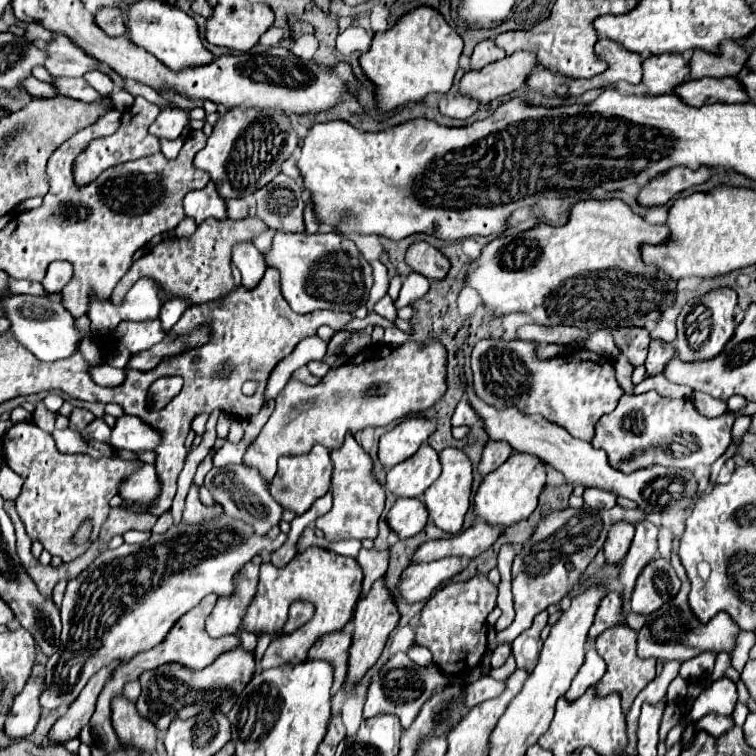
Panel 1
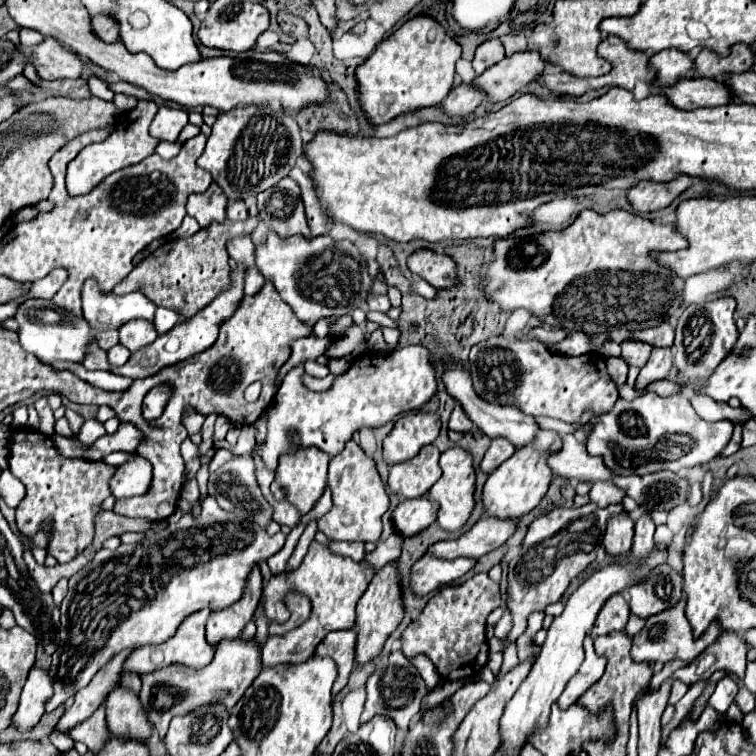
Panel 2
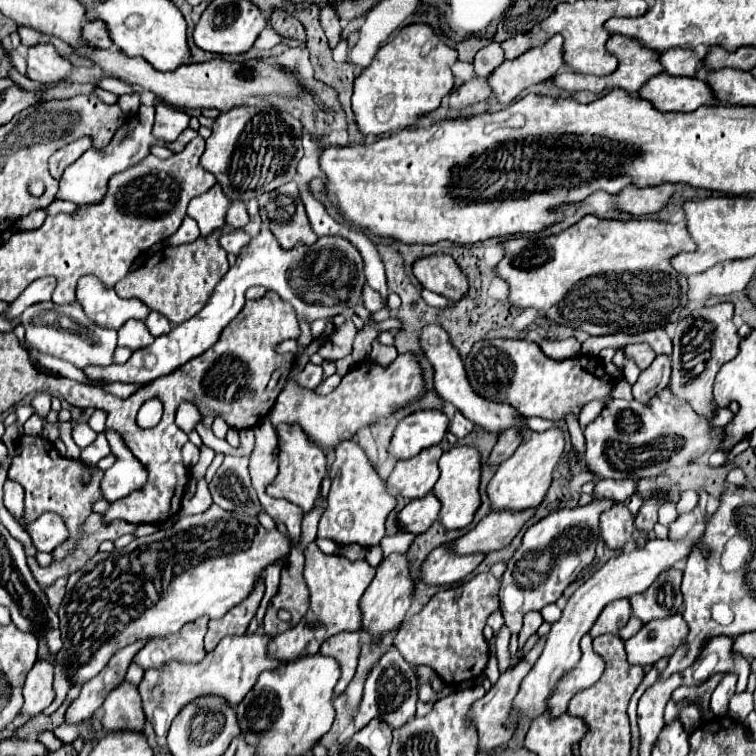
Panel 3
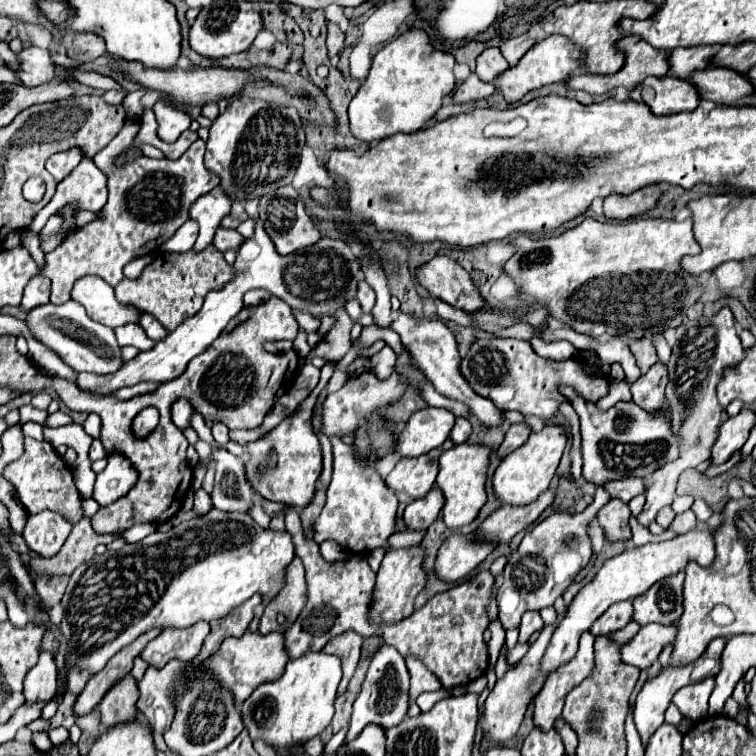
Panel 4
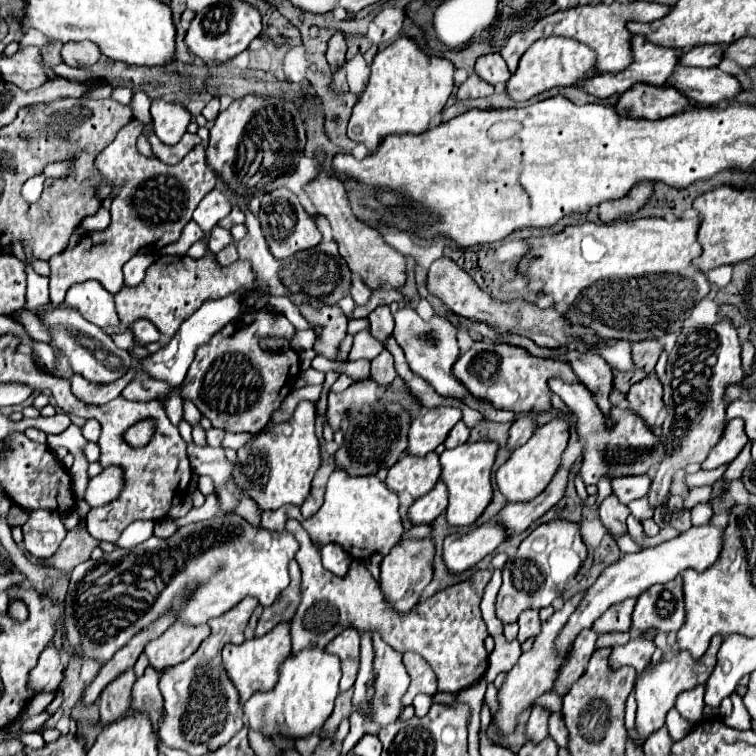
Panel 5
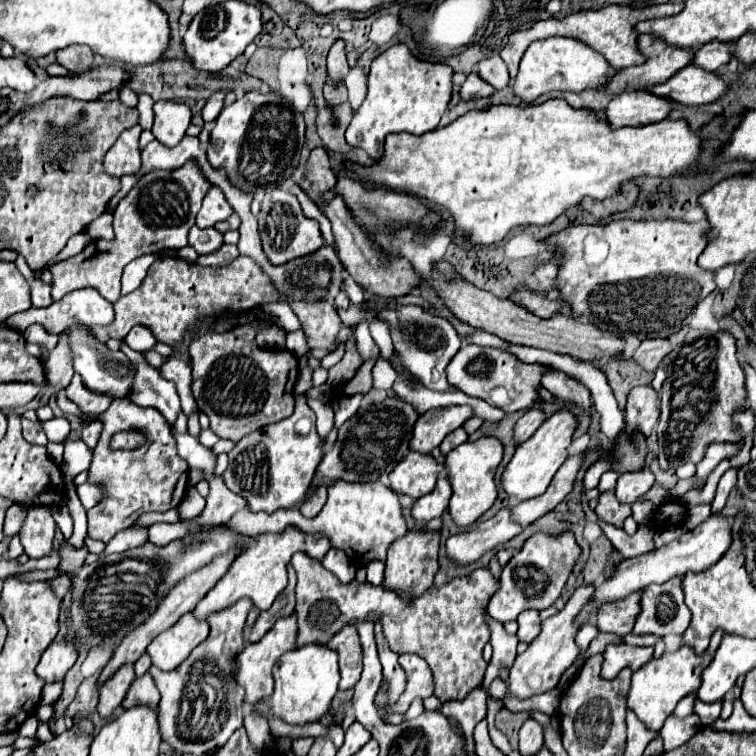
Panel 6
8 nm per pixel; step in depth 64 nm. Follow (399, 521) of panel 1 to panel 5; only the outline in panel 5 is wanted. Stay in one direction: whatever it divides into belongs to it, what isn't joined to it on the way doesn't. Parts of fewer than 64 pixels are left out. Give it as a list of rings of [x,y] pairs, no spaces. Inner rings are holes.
[[[438,480],[436,488],[432,492],[428,492],[428,496],[418,498],[410,506],[408,518],[414,526],[428,524],[428,522],[434,522],[444,512],[446,506],[448,506],[448,488],[444,488],[442,480]]]

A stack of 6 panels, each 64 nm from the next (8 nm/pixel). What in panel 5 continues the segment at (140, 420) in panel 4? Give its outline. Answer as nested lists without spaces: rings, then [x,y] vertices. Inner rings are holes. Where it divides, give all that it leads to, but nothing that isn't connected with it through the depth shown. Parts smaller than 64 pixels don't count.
[[[142,420],[142,422],[134,424],[134,426],[130,426],[122,434],[122,438],[124,438],[126,444],[138,448],[138,446],[146,446],[150,442],[152,434],[154,434],[154,420]]]

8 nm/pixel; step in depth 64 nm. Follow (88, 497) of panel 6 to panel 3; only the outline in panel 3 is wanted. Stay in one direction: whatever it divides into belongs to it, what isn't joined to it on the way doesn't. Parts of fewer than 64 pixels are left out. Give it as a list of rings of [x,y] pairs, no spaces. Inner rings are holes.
[[[106,432],[106,440],[110,444],[112,456],[116,458],[114,466],[108,468],[100,480],[100,492],[102,498],[108,502],[120,500],[134,492],[136,488],[142,488],[146,482],[146,468],[132,456],[132,452],[126,448],[122,438],[116,432]]]

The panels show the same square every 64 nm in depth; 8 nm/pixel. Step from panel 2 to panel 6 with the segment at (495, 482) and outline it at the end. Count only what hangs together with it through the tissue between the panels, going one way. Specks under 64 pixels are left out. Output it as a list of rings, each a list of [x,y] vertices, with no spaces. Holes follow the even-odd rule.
[[[562,408],[558,412],[554,412],[538,430],[536,434],[526,440],[524,444],[520,444],[510,460],[510,464],[506,466],[504,474],[502,474],[502,484],[504,484],[504,490],[508,492],[508,496],[516,502],[522,502],[522,500],[528,500],[528,498],[534,498],[534,496],[540,496],[548,484],[552,482],[556,470],[564,464],[564,460],[568,458],[568,446],[572,442],[572,436],[576,432],[576,426],[578,426],[578,420],[576,416],[568,410],[568,408]]]

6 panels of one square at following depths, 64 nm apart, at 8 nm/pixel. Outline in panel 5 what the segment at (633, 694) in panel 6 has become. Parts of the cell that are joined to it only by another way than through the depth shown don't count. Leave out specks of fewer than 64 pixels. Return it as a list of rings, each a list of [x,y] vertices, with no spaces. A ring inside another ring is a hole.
[[[714,636],[710,642],[710,648],[698,660],[694,660],[688,652],[674,652],[668,658],[662,658],[658,664],[650,664],[642,674],[638,674],[636,684],[634,684],[634,698],[638,704],[636,710],[636,728],[642,738],[648,738],[656,728],[664,726],[664,718],[670,708],[674,708],[676,698],[680,692],[690,690],[698,684],[704,684],[715,667],[718,648],[722,644],[722,636]],[[696,666],[705,666],[706,669],[701,674],[695,674]]]

